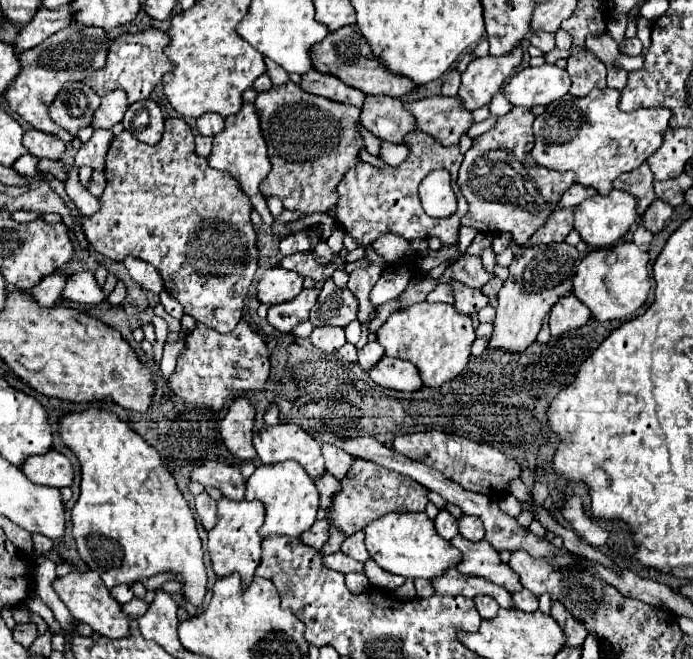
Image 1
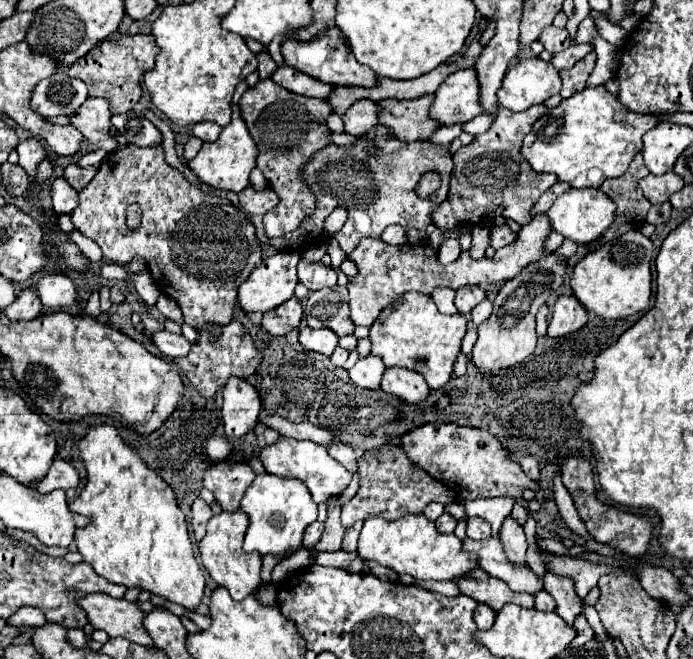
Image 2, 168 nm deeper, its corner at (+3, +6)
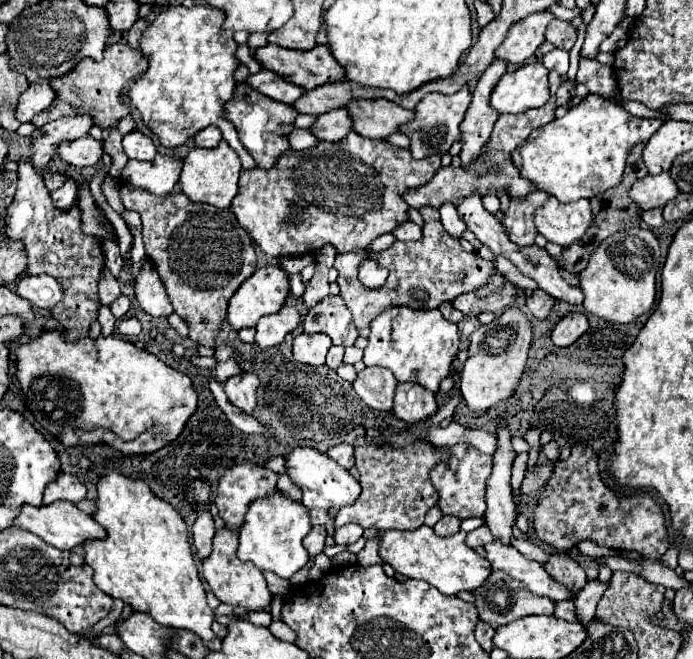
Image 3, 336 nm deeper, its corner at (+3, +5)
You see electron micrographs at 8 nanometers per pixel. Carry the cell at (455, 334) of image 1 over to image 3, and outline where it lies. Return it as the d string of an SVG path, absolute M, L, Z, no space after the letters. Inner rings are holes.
M392 307L370 323L368 347L364 349L364 365L380 365L390 369L400 383L414 381L436 393L438 383L448 377L450 365L458 355L458 327L448 323L438 309L408 309Z

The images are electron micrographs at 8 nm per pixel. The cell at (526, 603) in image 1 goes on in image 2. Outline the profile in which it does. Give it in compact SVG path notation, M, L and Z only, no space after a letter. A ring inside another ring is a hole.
M540 590L540 592L536 592L534 594L534 600L536 600L536 610L544 610L544 612L554 612L554 608L556 608L556 604L554 604L554 600L552 600L552 596L548 596L548 592L544 592L544 590Z

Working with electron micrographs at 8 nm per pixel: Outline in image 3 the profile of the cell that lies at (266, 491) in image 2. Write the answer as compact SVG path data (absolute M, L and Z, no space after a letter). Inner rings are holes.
M278 491L276 497L270 497L268 501L252 503L246 523L240 529L238 557L242 561L250 561L260 571L270 571L282 579L290 579L308 563L308 553L302 545L302 539L310 533L310 529L312 525L308 509L302 503L290 501Z

